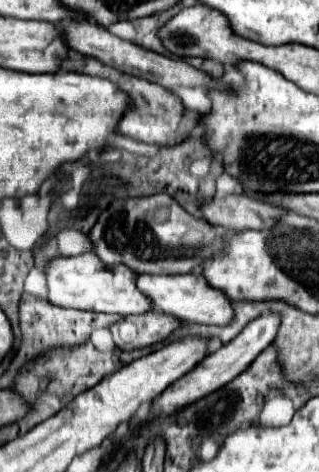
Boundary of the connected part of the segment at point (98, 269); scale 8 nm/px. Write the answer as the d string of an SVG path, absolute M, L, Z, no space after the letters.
M83 253L77 257L59 257L53 259L47 269L47 285L49 285L49 301L59 307L73 307L83 311L97 313L117 313L121 317L127 315L143 315L153 311L151 299L147 299L135 287L137 275L127 271L127 267L103 267L95 253Z

